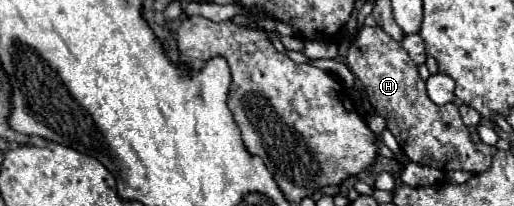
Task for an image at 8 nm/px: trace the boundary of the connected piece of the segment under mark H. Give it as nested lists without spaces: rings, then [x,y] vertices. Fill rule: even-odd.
[[[363,26],[357,32],[349,46],[347,66],[363,82],[373,110],[387,120],[387,130],[395,136],[411,162],[439,170],[467,170],[473,174],[491,168],[497,148],[489,144],[477,146],[471,140],[469,128],[463,124],[455,104],[437,106],[429,100],[425,82],[417,72],[417,64],[413,64],[401,44],[379,26]]]

